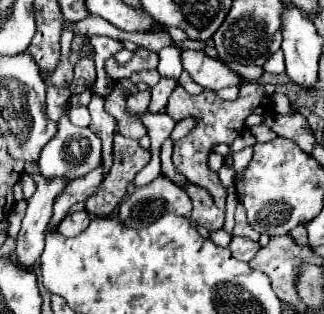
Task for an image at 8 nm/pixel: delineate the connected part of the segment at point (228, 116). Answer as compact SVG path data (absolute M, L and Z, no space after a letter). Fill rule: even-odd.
M177 85L173 95L169 97L167 115L171 115L175 123L179 123L183 119L193 119L195 121L195 127L189 131L189 135L179 139L173 145L173 163L189 179L189 183L209 191L209 195L213 195L213 201L221 209L225 209L227 189L221 185L217 173L211 173L209 167L207 167L207 157L211 153L211 147L217 145L217 143L233 143L235 137L245 129L245 119L251 113L265 115L267 105L269 105L269 95L265 93L265 87L241 87L235 101L223 101L213 91L203 91L199 95L189 95L181 85Z

